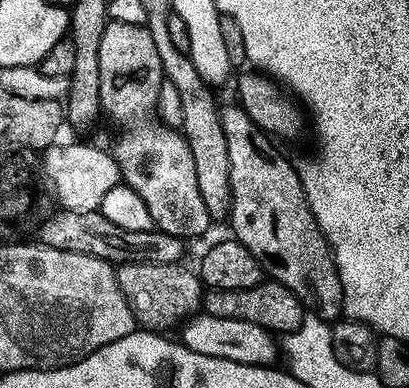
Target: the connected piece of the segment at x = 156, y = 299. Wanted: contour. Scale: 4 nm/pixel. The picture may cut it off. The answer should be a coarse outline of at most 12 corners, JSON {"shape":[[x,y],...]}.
{"shape":[[146,258],[117,265],[143,329],[165,333],[201,309],[199,273]]}

